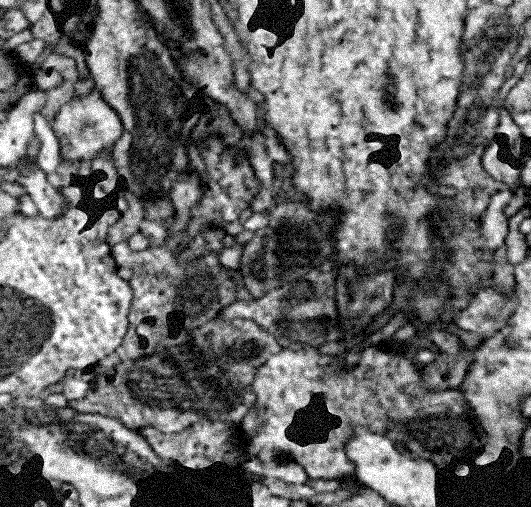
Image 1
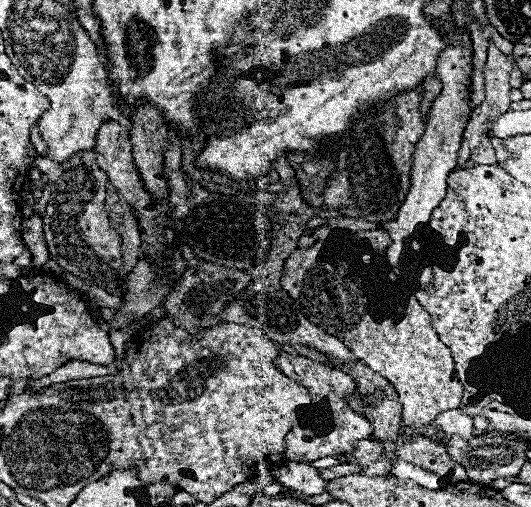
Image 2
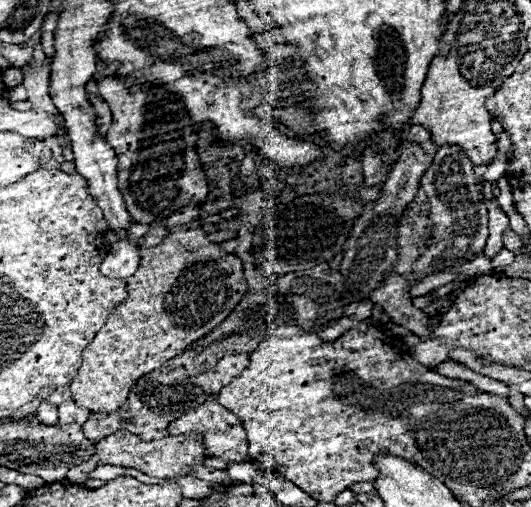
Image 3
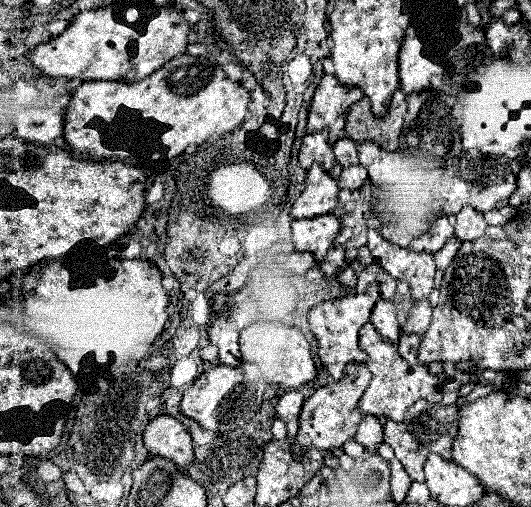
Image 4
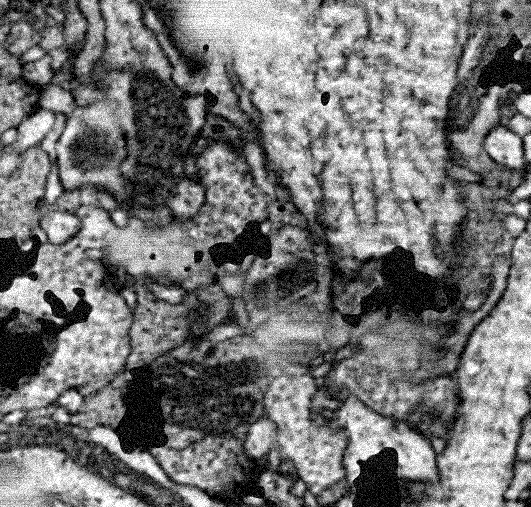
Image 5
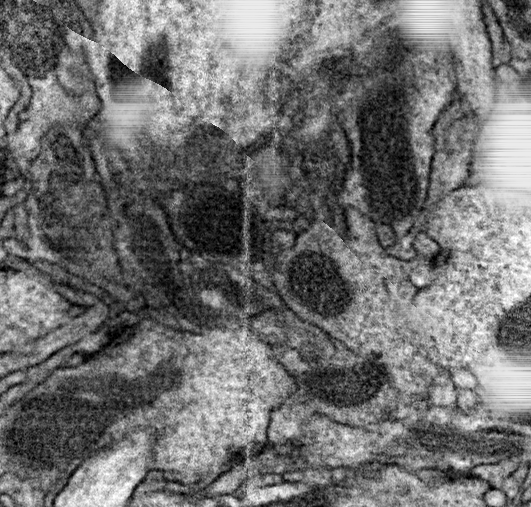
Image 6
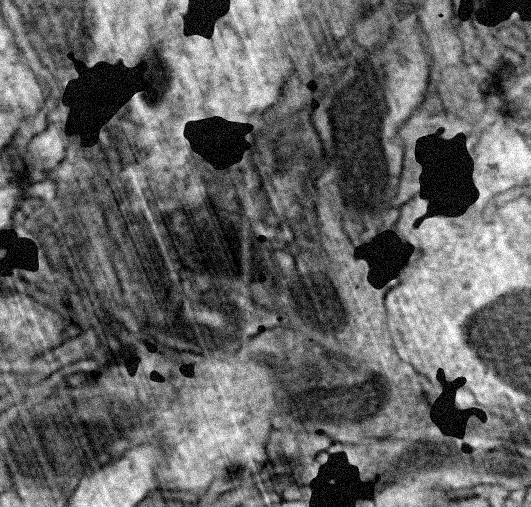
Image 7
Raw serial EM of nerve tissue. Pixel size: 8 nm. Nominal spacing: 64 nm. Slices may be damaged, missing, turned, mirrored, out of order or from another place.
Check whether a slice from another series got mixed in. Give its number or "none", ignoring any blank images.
4

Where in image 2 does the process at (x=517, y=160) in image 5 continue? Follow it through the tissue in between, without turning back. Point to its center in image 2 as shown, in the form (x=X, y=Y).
(x=43, y=40)

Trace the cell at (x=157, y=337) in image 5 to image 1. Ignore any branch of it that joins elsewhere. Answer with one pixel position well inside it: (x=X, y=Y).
(x=169, y=297)

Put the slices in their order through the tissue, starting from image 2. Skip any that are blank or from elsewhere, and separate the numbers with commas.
2, 3, 6, 7, 1, 5

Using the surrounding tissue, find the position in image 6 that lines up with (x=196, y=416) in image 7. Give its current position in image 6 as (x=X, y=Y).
(x=197, y=397)

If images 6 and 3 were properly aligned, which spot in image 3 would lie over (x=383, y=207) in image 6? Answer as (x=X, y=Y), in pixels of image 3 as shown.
(x=161, y=197)

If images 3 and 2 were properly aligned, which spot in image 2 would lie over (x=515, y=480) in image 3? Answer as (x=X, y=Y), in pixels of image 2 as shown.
(x=15, y=480)

